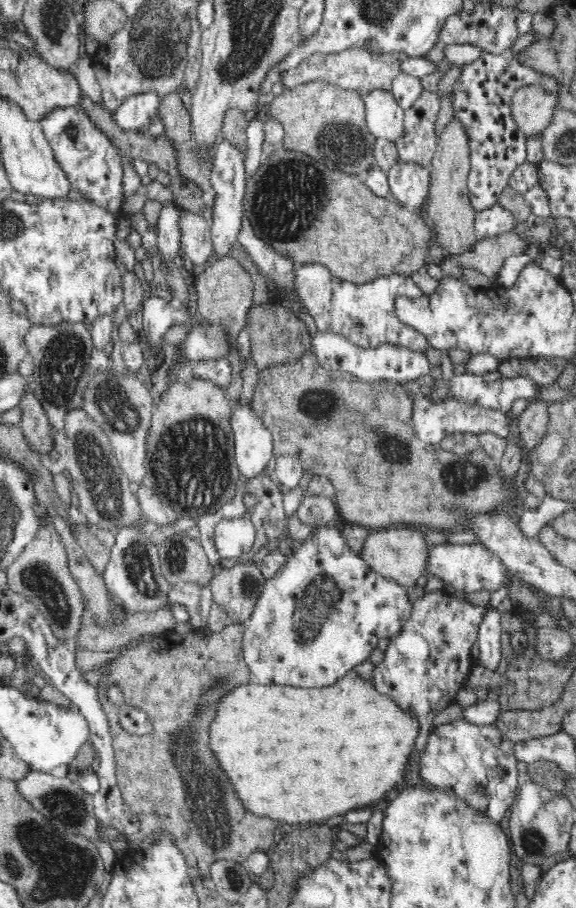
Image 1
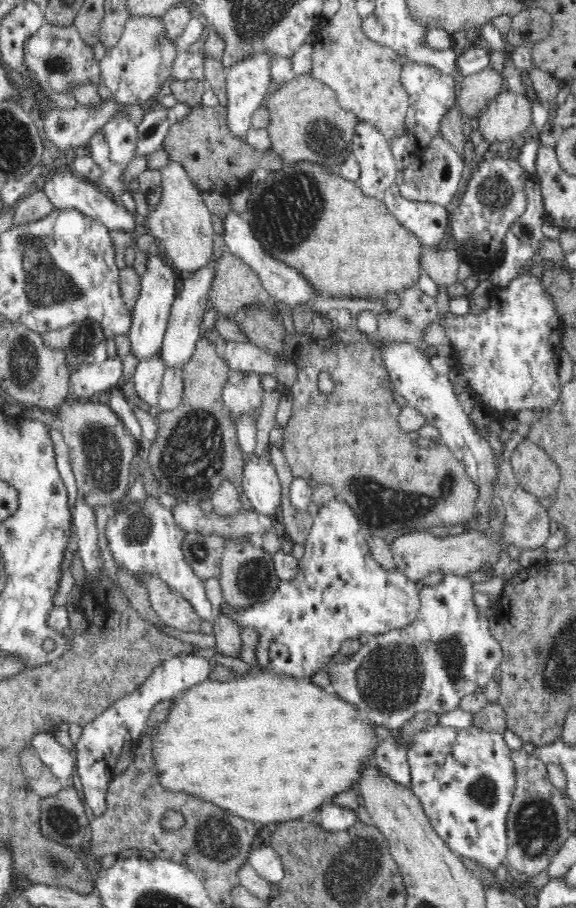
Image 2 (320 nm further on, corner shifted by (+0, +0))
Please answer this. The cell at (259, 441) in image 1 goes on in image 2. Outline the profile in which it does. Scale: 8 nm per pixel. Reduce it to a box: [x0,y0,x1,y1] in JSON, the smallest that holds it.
[241,456,282,518]

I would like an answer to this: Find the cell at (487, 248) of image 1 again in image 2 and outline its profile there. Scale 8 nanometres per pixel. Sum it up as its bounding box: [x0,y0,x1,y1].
[420,247,461,288]

